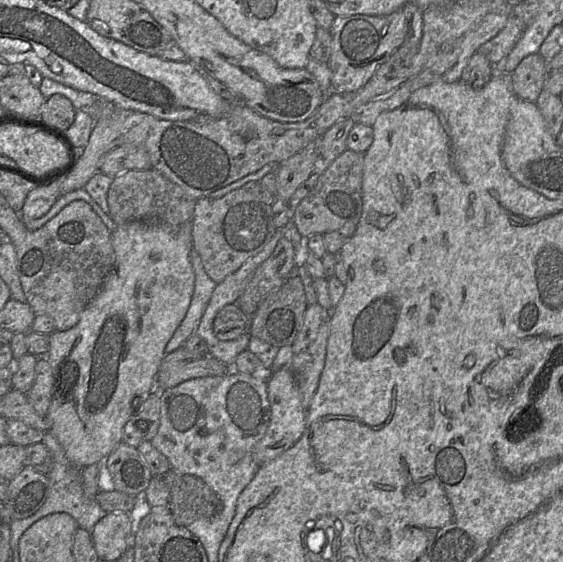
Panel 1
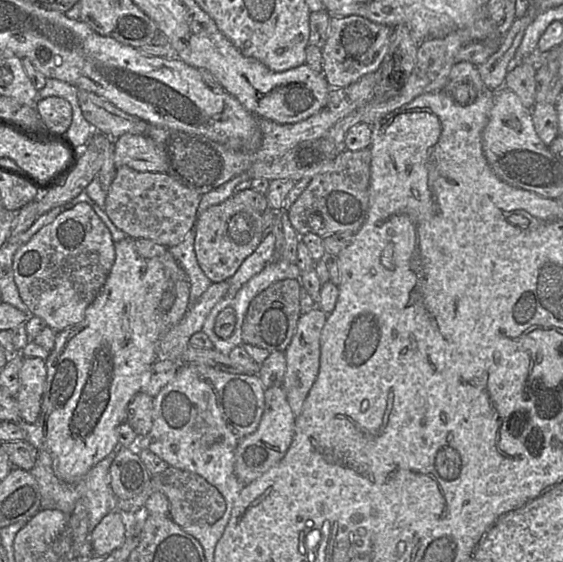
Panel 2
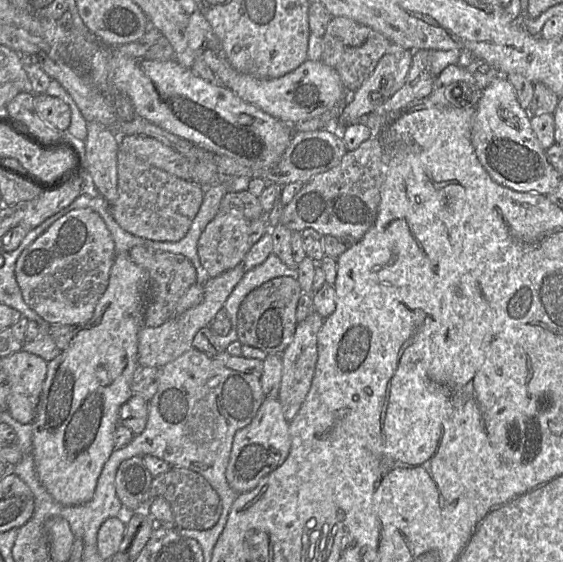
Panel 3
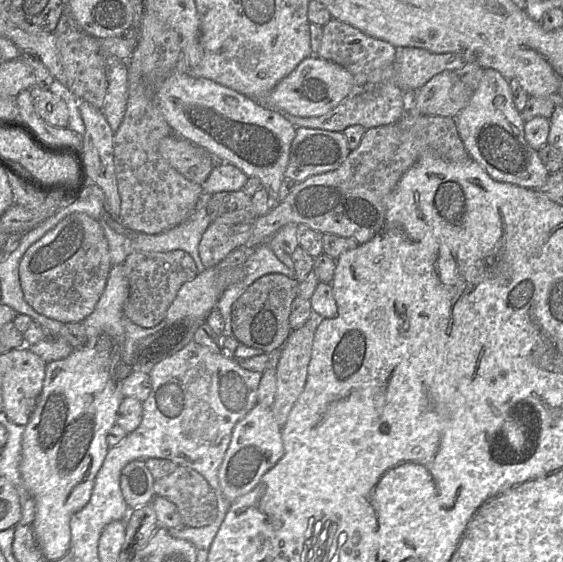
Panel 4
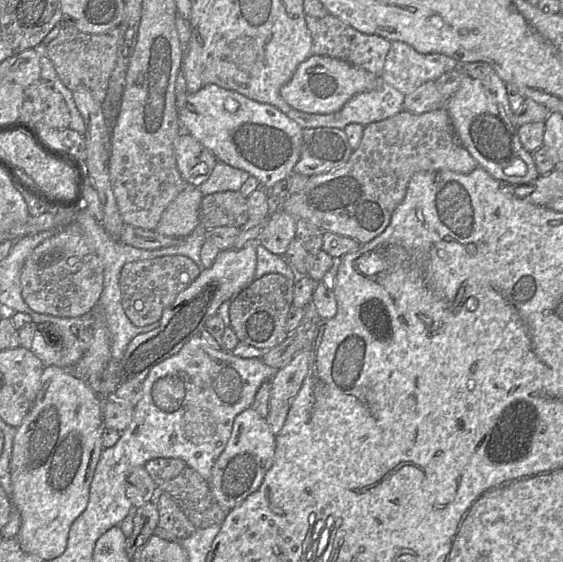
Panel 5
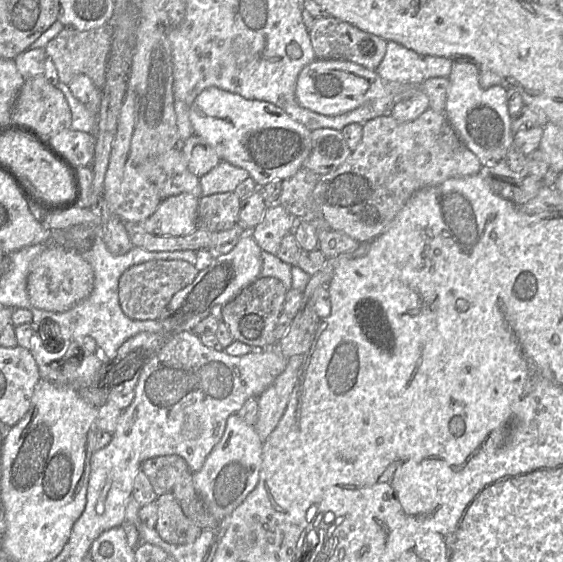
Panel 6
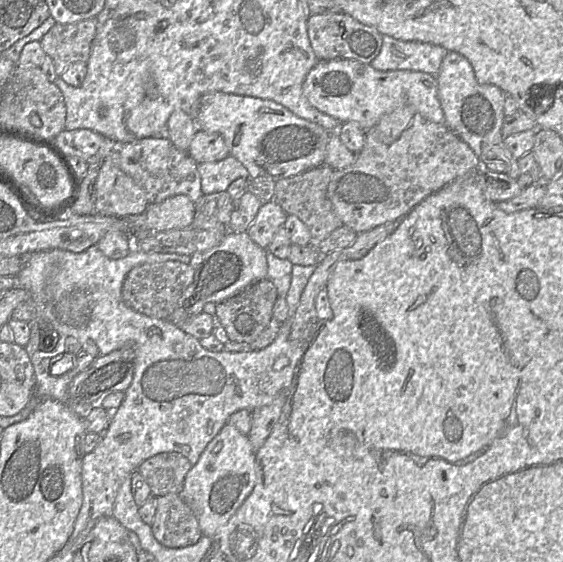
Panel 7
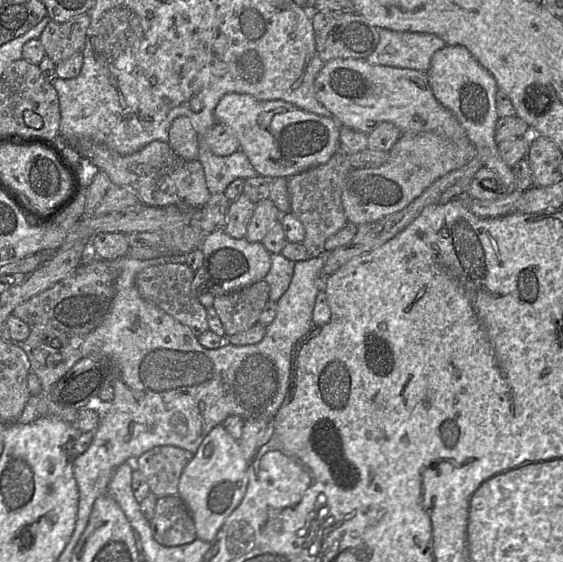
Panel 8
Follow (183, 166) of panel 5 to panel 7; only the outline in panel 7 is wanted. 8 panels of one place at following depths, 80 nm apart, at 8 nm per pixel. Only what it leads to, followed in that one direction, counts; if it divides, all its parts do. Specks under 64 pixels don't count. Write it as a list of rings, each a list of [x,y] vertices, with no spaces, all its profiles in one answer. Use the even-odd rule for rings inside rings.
[[[198,130],[187,151],[197,164],[221,161],[229,155],[223,137],[217,133]]]

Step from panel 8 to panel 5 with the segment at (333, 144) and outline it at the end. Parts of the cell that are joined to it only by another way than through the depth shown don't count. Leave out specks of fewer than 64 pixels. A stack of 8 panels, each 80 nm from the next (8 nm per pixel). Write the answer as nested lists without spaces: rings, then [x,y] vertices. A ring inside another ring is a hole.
[[[208,84],[195,93],[187,94],[185,105],[178,111],[178,119],[181,128],[210,150],[218,161],[248,172],[260,182],[260,188],[271,189],[277,182],[287,180],[294,173],[294,166],[301,153],[303,128],[274,106]]]

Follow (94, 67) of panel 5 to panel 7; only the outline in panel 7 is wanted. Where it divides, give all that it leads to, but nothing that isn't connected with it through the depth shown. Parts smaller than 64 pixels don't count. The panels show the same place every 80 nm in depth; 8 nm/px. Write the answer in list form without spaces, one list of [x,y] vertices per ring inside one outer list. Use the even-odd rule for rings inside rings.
[[[96,19],[74,23],[55,23],[40,39],[40,44],[54,64],[57,76],[74,62],[87,62],[96,33]]]

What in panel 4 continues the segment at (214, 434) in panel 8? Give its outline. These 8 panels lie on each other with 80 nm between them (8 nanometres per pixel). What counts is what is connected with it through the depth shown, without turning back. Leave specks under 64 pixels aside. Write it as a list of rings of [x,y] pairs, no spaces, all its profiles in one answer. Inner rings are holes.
[[[261,404],[255,405],[243,419],[236,423],[229,447],[218,469],[220,489],[230,504],[253,490],[262,476],[281,459],[284,454],[281,430],[271,408]]]

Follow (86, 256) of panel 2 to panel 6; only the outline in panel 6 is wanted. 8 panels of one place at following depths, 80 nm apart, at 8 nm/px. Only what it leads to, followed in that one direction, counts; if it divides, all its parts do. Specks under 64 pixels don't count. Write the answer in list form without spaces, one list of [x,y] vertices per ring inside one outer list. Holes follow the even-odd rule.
[[[51,246],[33,261],[27,279],[27,293],[35,308],[61,313],[87,298],[93,285],[93,269],[81,253],[63,246]]]

